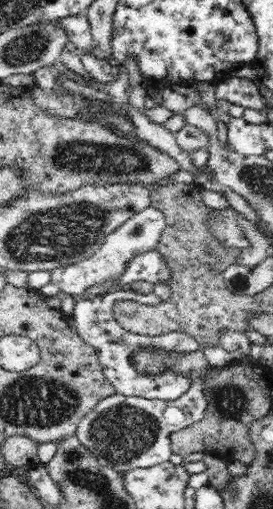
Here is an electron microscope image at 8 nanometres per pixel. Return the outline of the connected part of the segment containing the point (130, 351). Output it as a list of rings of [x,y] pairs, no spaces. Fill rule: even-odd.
[[[118,288],[95,297],[76,298],[72,317],[70,317],[76,332],[85,340],[85,343],[94,347],[104,376],[119,394],[163,401],[173,401],[183,396],[192,384],[191,374],[179,373],[174,369],[165,369],[165,371],[157,373],[140,372],[136,369],[134,358],[141,352],[148,350],[165,354],[188,355],[193,351],[200,350],[201,346],[197,344],[192,335],[182,331],[170,331],[163,335],[150,336],[131,333],[123,329],[113,313],[113,306],[120,300],[145,303],[145,295],[139,295],[129,288]]]

